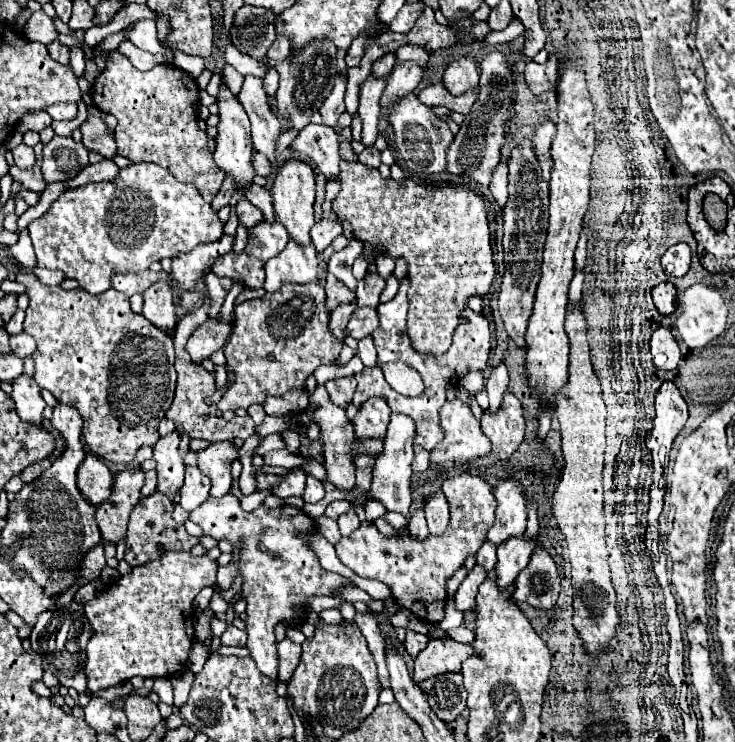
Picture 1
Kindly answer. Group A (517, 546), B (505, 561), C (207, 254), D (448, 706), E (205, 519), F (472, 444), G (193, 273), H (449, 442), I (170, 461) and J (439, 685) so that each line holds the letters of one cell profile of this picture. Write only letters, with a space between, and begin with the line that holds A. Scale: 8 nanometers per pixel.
A B
C G
D J
E
F H
I

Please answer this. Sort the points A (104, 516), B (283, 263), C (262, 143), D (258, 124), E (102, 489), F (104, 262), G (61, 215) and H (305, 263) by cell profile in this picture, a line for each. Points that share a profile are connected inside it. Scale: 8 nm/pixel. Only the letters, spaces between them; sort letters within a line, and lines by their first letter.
A
B H
C D
E
F G

